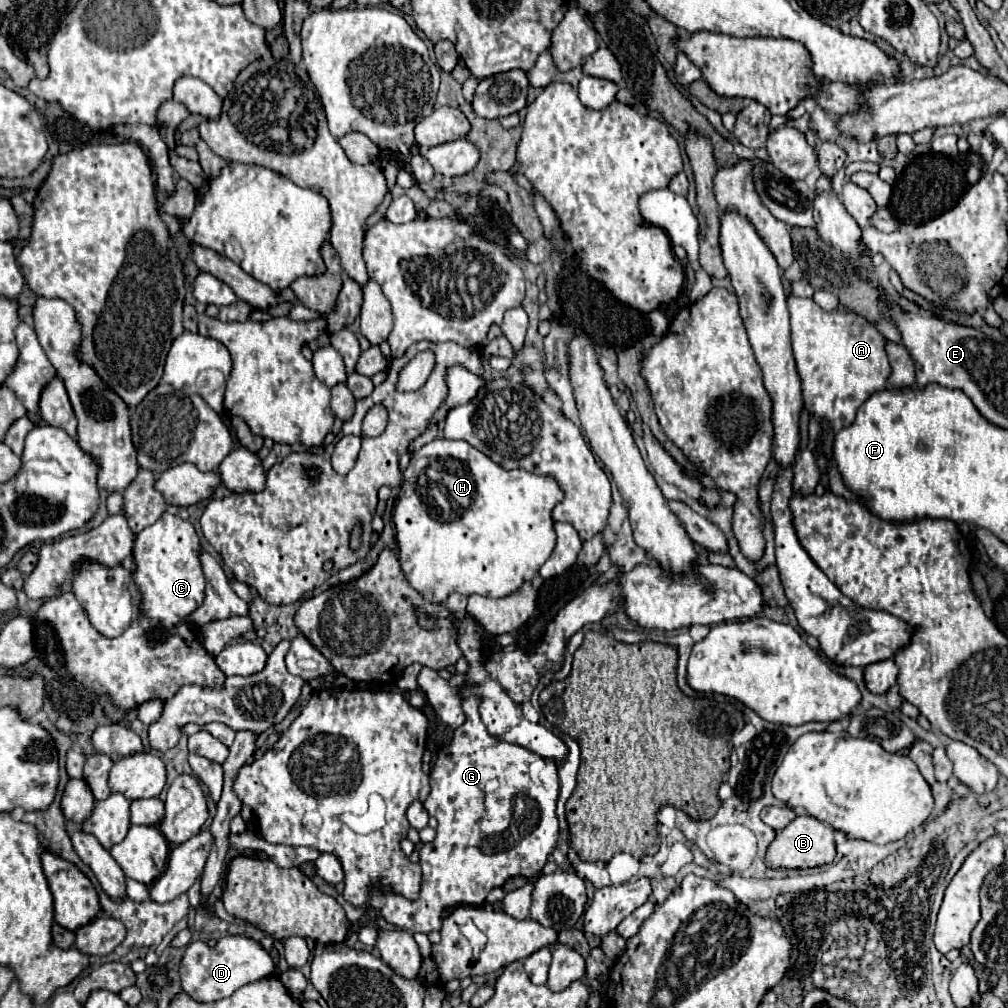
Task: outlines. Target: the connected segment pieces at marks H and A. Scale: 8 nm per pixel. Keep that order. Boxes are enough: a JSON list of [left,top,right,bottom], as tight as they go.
[[393,438,563,604],[789,298,891,432]]

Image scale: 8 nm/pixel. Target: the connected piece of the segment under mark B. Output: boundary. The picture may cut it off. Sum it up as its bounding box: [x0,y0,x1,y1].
[765,816,835,868]

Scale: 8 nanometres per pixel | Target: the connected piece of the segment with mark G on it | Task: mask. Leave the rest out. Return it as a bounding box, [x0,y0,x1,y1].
[369,696,559,934]

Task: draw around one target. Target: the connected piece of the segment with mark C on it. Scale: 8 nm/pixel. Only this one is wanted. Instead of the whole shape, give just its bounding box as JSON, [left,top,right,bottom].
[37,512,227,710]

